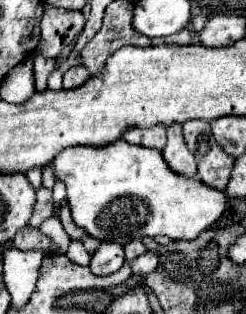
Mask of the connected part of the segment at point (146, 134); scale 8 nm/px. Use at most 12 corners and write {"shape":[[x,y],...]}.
{"shape":[[164,126],[132,128],[122,138],[130,144],[166,146]]}

